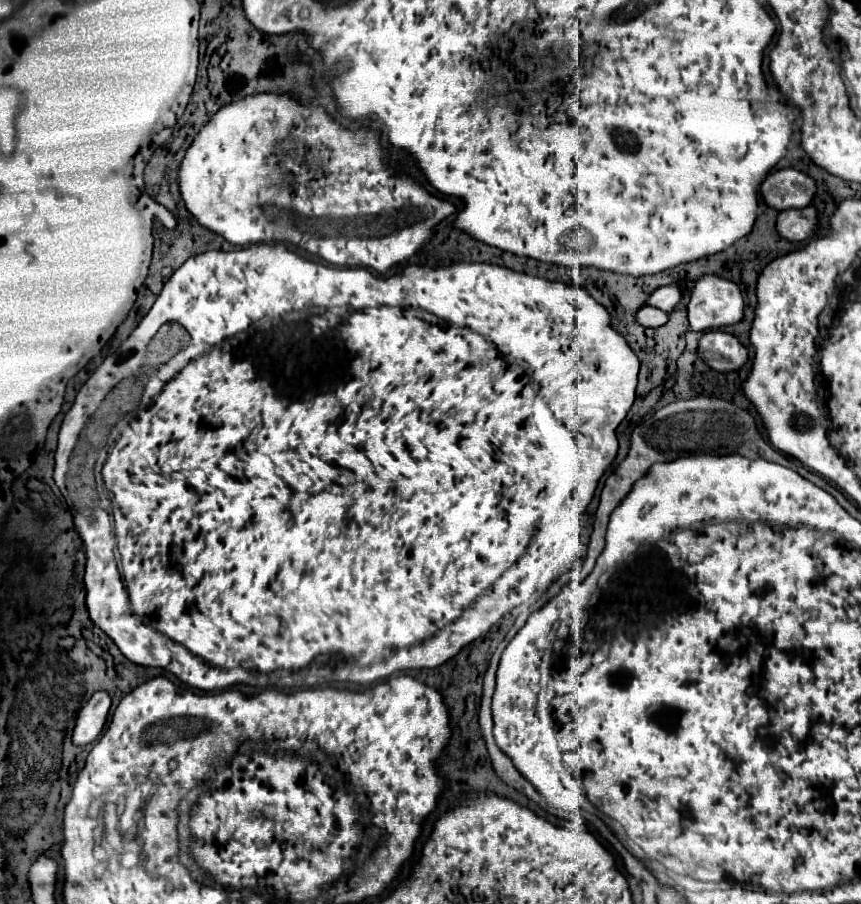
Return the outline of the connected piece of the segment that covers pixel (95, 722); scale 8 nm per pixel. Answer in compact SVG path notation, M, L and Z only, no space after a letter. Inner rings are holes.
M96 691L90 697L90 701L78 711L72 741L76 745L94 743L106 725L108 711L110 711L110 695L106 691Z

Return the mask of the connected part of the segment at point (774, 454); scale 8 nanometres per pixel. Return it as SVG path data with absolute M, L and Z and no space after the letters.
M700 395L694 399L680 399L674 403L668 403L660 411L656 411L650 419L644 419L634 431L632 431L632 445L626 455L626 459L620 463L620 467L606 479L606 485L602 489L600 505L596 511L596 521L594 521L594 531L590 535L590 545L588 553L584 559L584 571L586 575L592 571L598 555L604 549L604 537L608 529L608 519L610 513L620 505L620 501L630 493L632 485L642 479L648 469L654 463L664 463L664 461L674 461L678 457L690 455L690 453L702 453L710 451L712 455L732 455L740 453L746 459L766 459L774 461L778 465L784 465L788 469L794 469L798 475L804 477L804 471L808 471L800 461L776 451L758 431L758 425L754 423L754 417L740 409L738 405L712 397L712 395Z

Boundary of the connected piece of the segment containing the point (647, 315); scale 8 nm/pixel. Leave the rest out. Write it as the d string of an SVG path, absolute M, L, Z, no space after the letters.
M644 305L638 313L636 313L636 319L640 325L644 327L662 327L666 321L668 321L668 313L656 309L656 307L648 307Z

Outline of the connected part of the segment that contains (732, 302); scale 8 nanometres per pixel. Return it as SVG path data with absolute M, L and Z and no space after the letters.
M704 275L696 281L688 303L690 331L704 333L734 325L744 317L744 299L734 281Z

